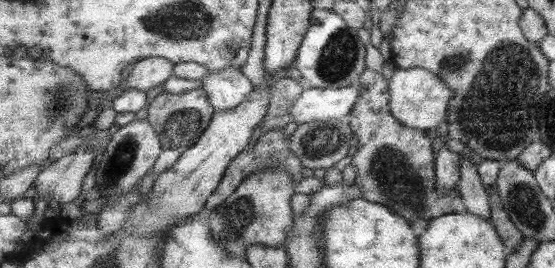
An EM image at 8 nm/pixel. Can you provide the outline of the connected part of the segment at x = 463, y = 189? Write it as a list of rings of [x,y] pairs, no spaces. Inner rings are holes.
[[[459,155],[459,179],[456,190],[459,191],[461,205],[467,213],[489,219],[488,195],[477,176],[477,170],[467,156]]]

